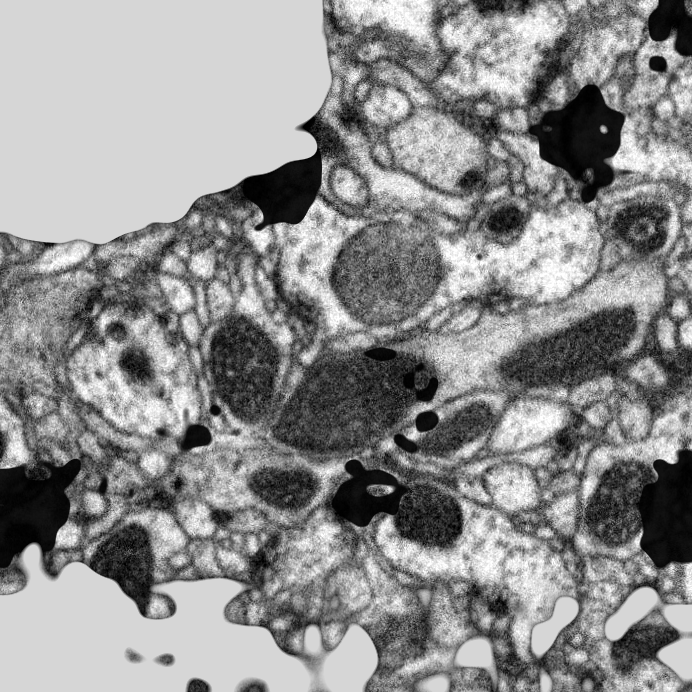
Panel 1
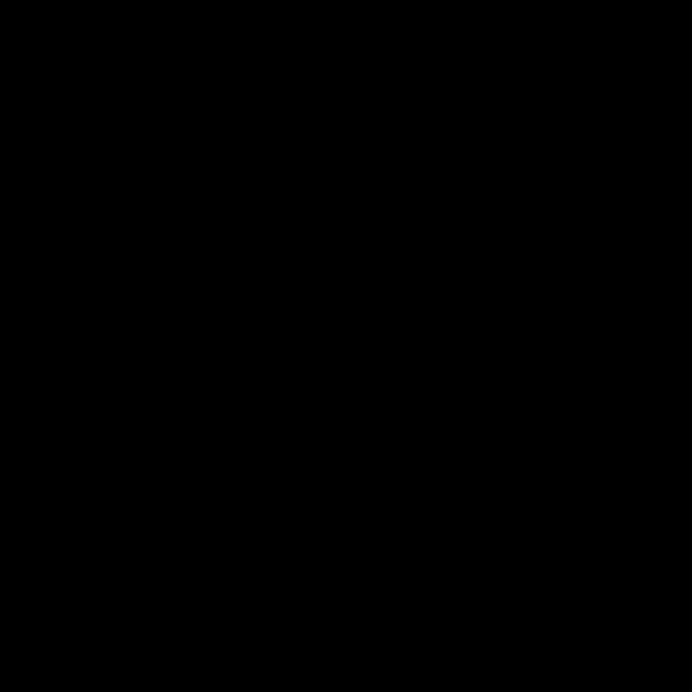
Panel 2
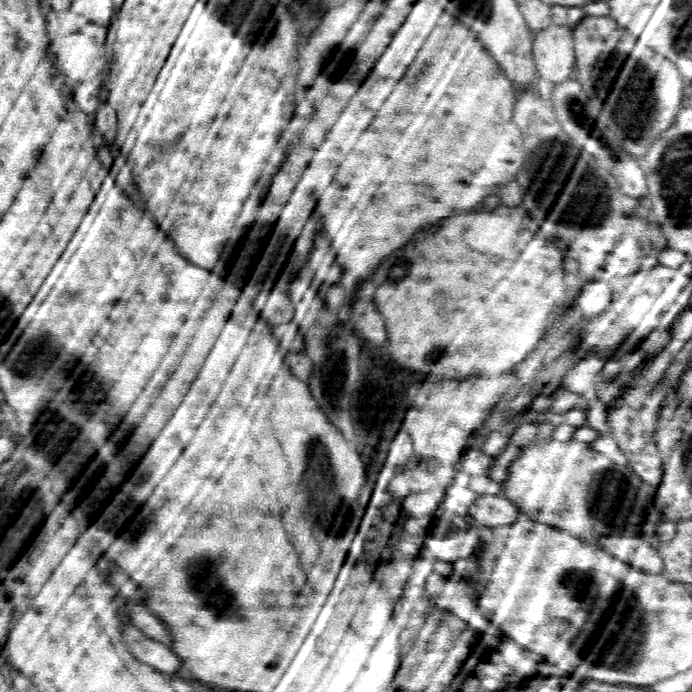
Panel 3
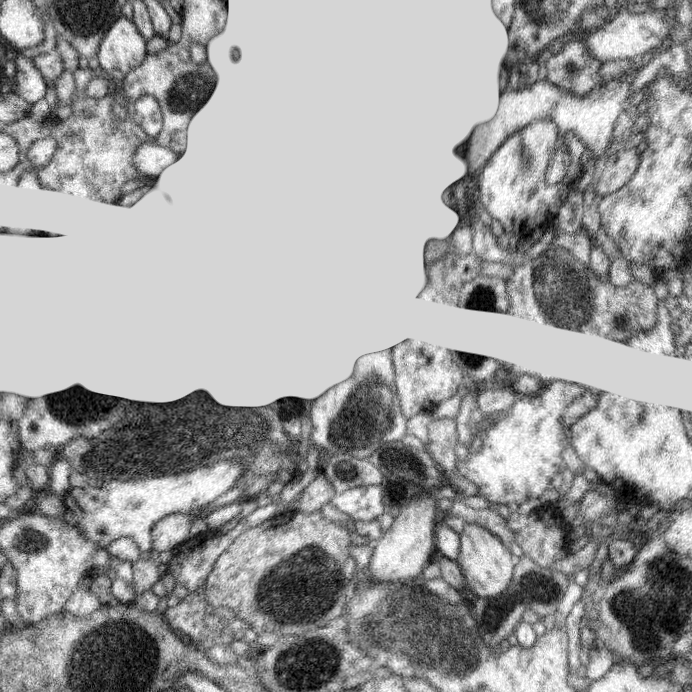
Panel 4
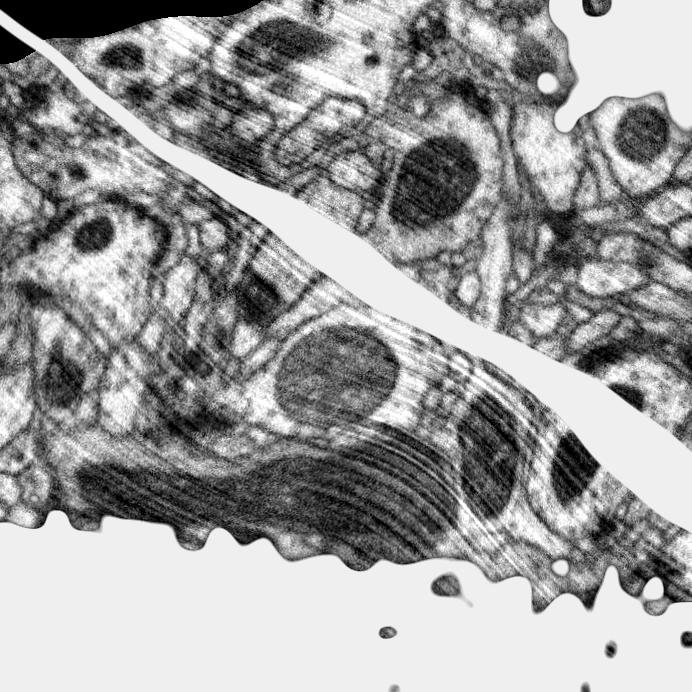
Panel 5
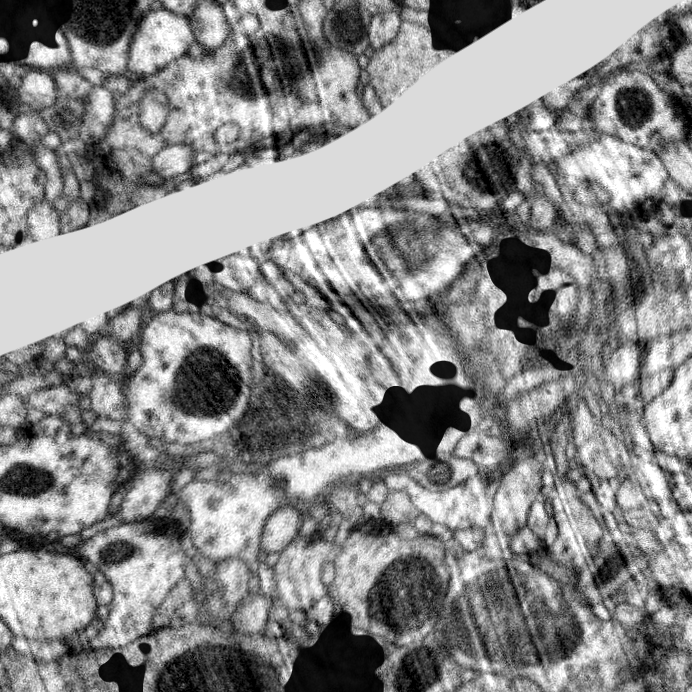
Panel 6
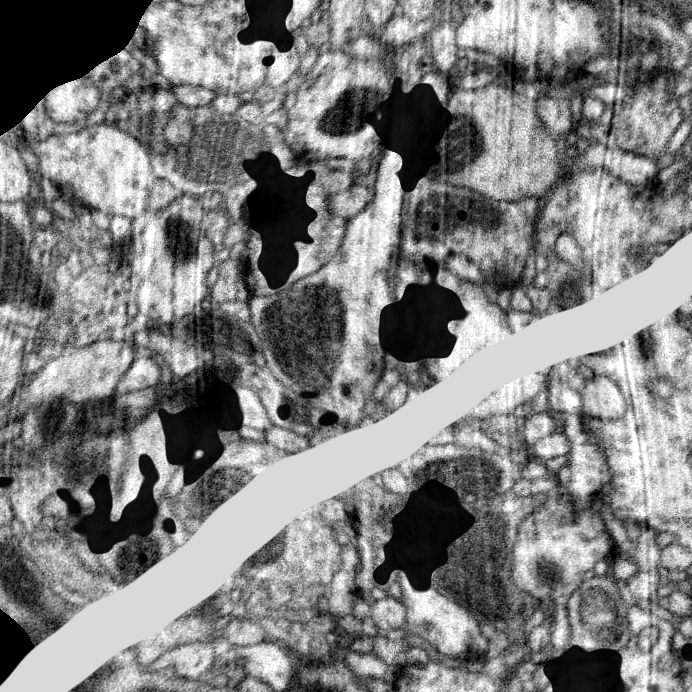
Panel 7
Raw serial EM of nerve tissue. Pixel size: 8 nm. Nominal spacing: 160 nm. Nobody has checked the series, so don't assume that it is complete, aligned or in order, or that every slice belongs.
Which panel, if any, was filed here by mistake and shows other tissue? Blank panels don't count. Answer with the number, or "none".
3

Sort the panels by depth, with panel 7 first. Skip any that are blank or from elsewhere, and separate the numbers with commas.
7, 4, 6, 5, 1

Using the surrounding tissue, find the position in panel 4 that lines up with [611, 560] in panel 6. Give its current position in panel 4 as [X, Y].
[517, 588]

